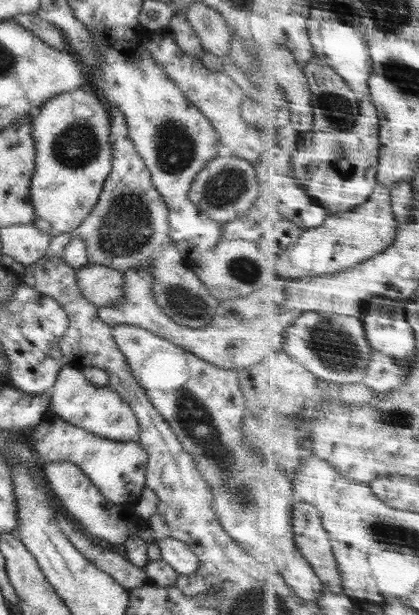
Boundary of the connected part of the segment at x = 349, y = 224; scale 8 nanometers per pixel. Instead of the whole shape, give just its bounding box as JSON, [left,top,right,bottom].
[279,182,400,282]

